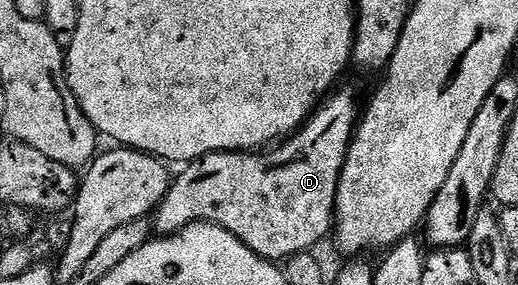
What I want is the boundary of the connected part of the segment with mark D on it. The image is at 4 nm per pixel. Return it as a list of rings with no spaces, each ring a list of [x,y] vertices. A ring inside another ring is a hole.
[[[336,92],[323,97],[312,115],[292,133],[267,150],[254,152],[211,152],[191,161],[180,177],[168,185],[168,193],[162,198],[154,213],[157,233],[173,236],[187,224],[217,224],[238,238],[254,254],[263,260],[287,262],[292,256],[312,252],[319,240],[329,239],[334,228],[336,191],[348,147],[354,139],[358,121],[362,116],[359,104],[348,92]]]

